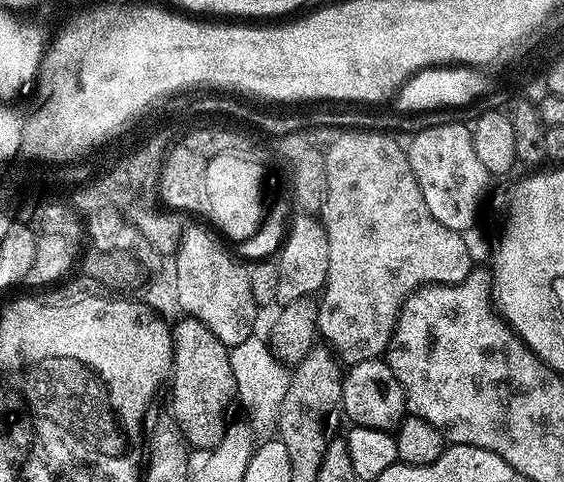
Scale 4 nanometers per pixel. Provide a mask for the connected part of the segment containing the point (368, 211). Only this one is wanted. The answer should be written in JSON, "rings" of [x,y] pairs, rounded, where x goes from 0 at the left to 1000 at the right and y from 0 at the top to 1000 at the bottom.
{"rings":[[[606,270],[587,299],[585,309],[576,309],[580,402],[567,423],[567,454],[571,475],[582,494],[582,568],[578,593],[567,608],[564,622],[564,695],[582,716],[587,732],[608,757],[637,755],[654,747],[672,745],[690,724],[693,705],[699,703],[700,680],[706,674],[706,656],[713,649],[718,627],[734,606],[768,589],[816,589],[830,577],[837,560],[833,548],[833,515],[826,508],[828,492],[809,477],[794,477],[787,461],[777,461],[766,448],[766,436],[752,419],[752,402],[745,402],[745,378],[738,378],[738,361],[730,361],[727,332],[720,326],[720,307],[706,301],[697,280],[683,270]]]}

